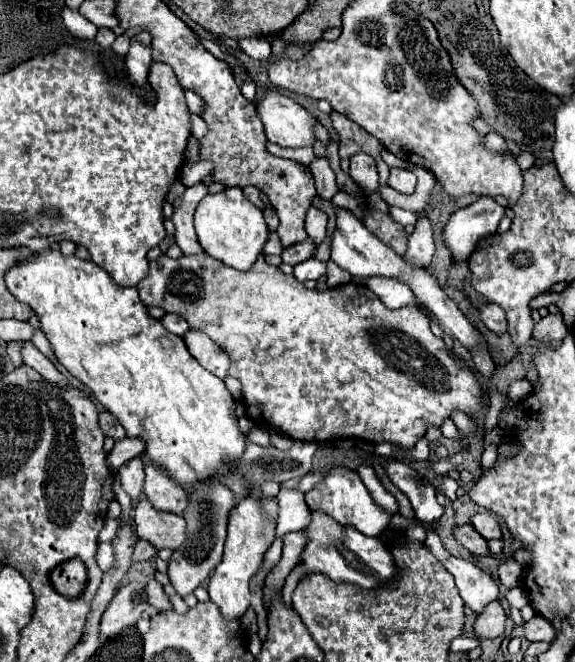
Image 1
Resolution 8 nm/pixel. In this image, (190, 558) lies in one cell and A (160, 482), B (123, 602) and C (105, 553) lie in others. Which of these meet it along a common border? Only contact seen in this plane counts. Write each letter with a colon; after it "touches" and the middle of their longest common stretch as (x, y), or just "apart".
A: touches (187, 504)
B: apart
C: apart

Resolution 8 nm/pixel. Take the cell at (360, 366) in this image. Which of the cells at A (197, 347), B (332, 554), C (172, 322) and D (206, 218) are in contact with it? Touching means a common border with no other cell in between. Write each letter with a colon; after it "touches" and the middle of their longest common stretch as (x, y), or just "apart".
A: touches (217, 343)
B: apart
C: touches (182, 316)
D: touches (230, 265)

